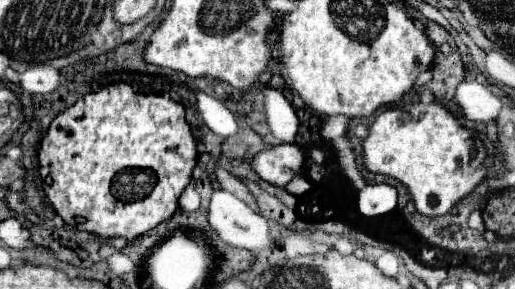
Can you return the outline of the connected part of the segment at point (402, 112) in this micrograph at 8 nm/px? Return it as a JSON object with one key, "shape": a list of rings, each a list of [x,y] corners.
{"shape":[[[414,102],[392,106],[392,110],[384,110],[376,116],[376,120],[368,126],[368,136],[362,140],[364,168],[372,174],[384,174],[388,178],[402,182],[408,188],[416,210],[424,216],[446,214],[456,202],[468,196],[486,178],[486,174],[466,174],[466,170],[478,168],[480,164],[484,164],[484,160],[486,160],[484,144],[470,130],[460,126],[456,114],[448,112],[438,102],[430,104]]]}

